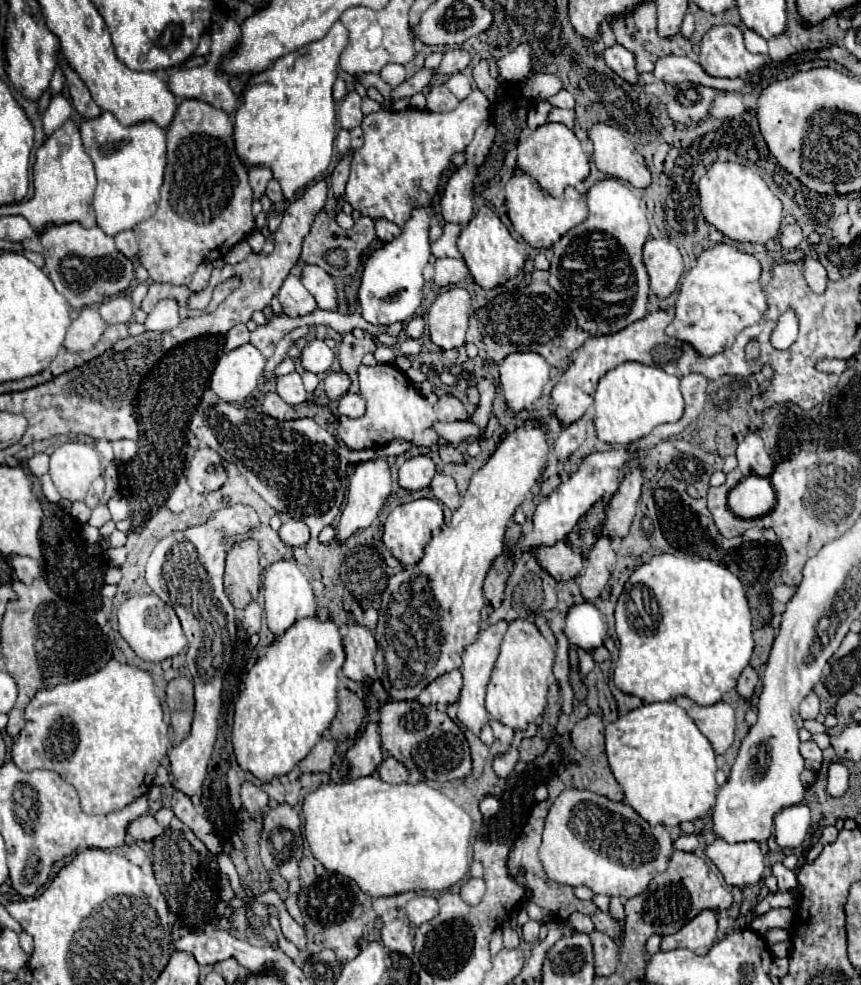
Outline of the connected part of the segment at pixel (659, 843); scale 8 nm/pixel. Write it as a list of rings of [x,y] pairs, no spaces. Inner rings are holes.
[[[564,789],[548,811],[540,861],[546,875],[560,885],[586,885],[594,893],[630,899],[642,893],[656,873],[666,871],[672,851],[664,825],[650,825],[630,805],[584,789]]]

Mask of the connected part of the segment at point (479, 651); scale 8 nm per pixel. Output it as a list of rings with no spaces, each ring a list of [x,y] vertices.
[[[500,621],[496,625],[490,625],[486,629],[480,631],[478,639],[466,647],[466,651],[462,653],[462,677],[464,677],[464,685],[462,685],[462,691],[460,691],[460,701],[458,701],[458,721],[462,725],[466,725],[466,729],[470,729],[474,735],[480,735],[482,727],[490,723],[488,719],[488,711],[484,707],[484,695],[486,695],[486,685],[490,681],[490,671],[496,663],[496,657],[498,657],[498,651],[500,651],[500,643],[502,643],[502,637],[506,633],[506,627],[508,623],[506,621]]]

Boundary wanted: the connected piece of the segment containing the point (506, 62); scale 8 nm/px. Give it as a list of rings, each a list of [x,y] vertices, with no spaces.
[[[522,43],[502,59],[498,59],[498,81],[519,82],[530,73],[530,45]]]

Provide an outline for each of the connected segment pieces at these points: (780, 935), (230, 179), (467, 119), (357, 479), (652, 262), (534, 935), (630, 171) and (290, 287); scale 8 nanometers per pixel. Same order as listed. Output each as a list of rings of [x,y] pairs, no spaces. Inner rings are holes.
[[[768,929],[768,931],[764,933],[764,939],[766,939],[768,945],[774,945],[774,943],[778,943],[778,941],[788,941],[790,935],[788,935],[786,929]]]
[[[198,99],[180,101],[168,129],[168,163],[158,211],[132,229],[140,243],[138,259],[148,269],[150,279],[158,283],[188,285],[198,265],[222,259],[236,243],[240,243],[254,231],[252,189],[248,185],[248,169],[240,163],[234,151],[232,129],[234,121],[226,111],[216,109]]]
[[[354,75],[354,81],[378,89],[386,99],[388,109],[366,115],[360,125],[364,131],[364,145],[354,153],[344,199],[368,217],[386,217],[388,221],[402,225],[402,221],[410,217],[410,209],[422,205],[422,197],[426,197],[430,205],[434,203],[442,171],[450,167],[450,159],[456,151],[468,147],[476,127],[488,119],[490,101],[478,87],[474,87],[452,113],[418,111],[412,107],[394,113],[390,109],[390,85],[384,83],[380,75]]]
[[[372,459],[372,461],[358,463],[354,475],[350,477],[348,499],[346,499],[346,507],[342,511],[342,517],[338,521],[334,541],[342,543],[352,533],[356,533],[360,527],[370,527],[374,523],[374,519],[378,517],[380,509],[384,507],[388,495],[390,495],[390,467],[388,467],[388,463],[384,459]]]
[[[650,237],[644,243],[644,265],[650,275],[650,289],[660,299],[670,297],[684,273],[684,261],[674,243],[668,239]]]
[[[528,921],[528,923],[524,923],[522,925],[522,937],[524,937],[524,941],[528,941],[528,943],[536,943],[538,941],[538,923],[536,921]]]
[[[598,123],[590,129],[588,135],[594,145],[594,163],[602,173],[624,179],[636,189],[650,187],[652,179],[644,157],[620,129]]]
[[[288,275],[280,287],[278,299],[282,303],[284,315],[288,317],[300,317],[300,315],[308,315],[316,309],[316,301],[314,297],[308,293],[308,289],[302,285],[300,277],[296,275]]]

